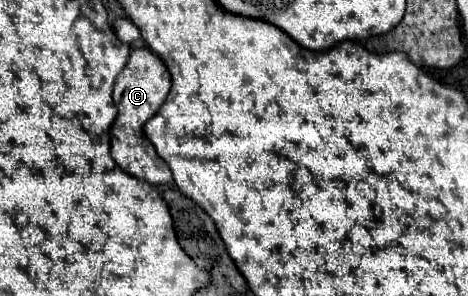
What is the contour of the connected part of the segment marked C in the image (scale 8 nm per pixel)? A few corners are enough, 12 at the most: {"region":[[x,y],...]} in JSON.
{"region":[[132,48],[118,74],[112,158],[150,184],[172,182],[144,134],[170,74],[150,48]]}

